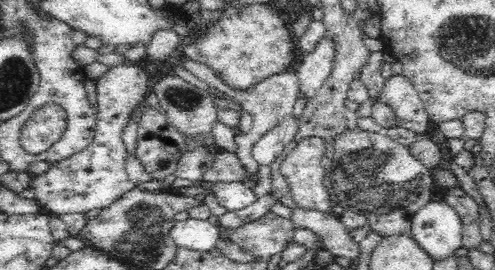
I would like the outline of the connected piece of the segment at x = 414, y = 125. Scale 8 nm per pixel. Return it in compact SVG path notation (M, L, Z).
M404 74L394 75L386 81L378 101L392 107L398 117L398 127L414 132L416 136L431 128L424 102Z

